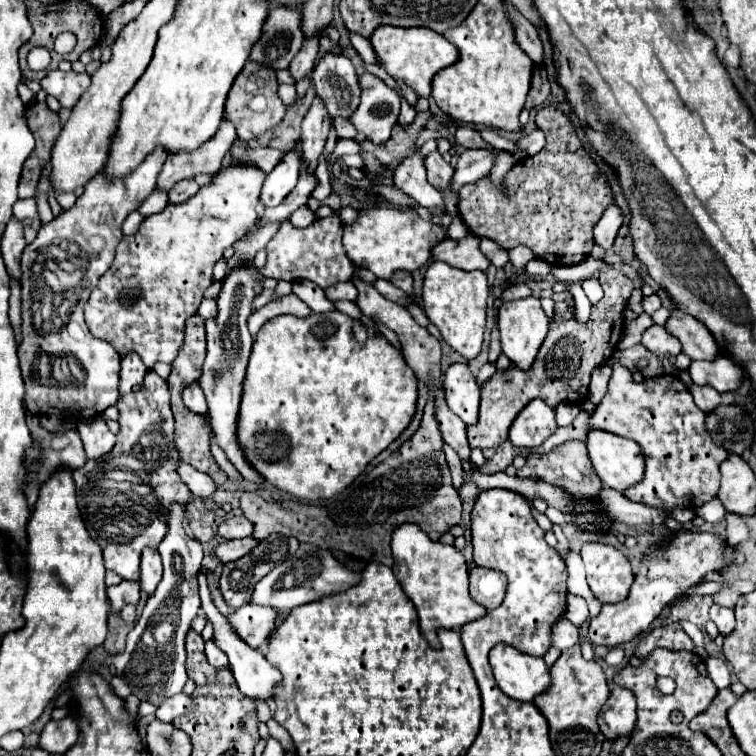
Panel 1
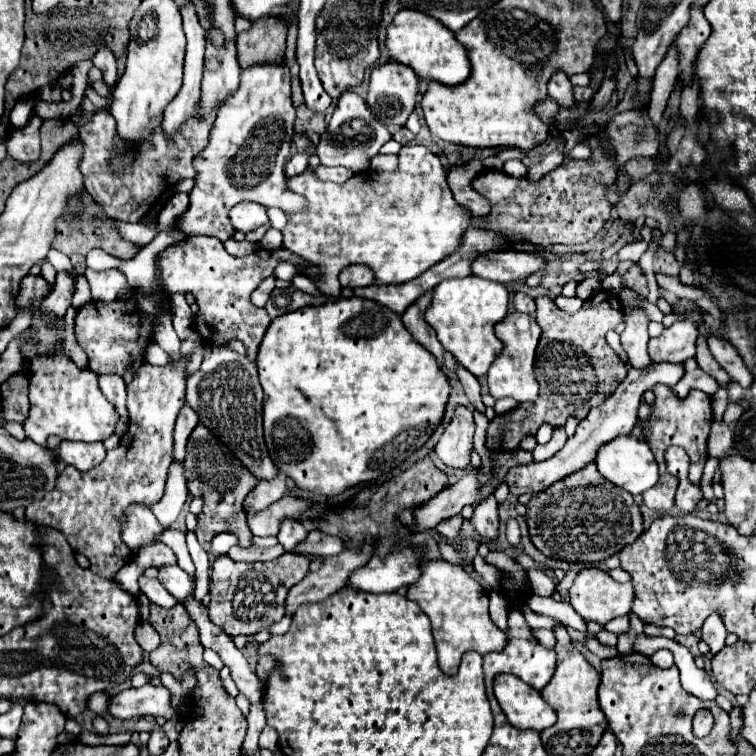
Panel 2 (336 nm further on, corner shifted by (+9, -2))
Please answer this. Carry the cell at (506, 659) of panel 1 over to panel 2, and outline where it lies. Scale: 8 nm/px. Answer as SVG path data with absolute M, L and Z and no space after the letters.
M499 675L495 679L495 697L509 723L517 729L541 733L557 721L555 711L541 699L541 693L515 675Z

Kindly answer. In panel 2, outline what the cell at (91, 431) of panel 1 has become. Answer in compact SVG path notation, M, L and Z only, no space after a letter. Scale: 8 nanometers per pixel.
M61 441L59 455L65 465L73 465L79 471L89 471L105 459L105 447L103 447L103 443Z

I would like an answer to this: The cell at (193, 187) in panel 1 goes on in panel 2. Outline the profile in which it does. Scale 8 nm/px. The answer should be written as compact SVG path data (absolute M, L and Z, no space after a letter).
M175 193L159 211L157 215L157 227L159 231L171 231L177 225L177 219L187 211L189 207L189 195L187 193Z

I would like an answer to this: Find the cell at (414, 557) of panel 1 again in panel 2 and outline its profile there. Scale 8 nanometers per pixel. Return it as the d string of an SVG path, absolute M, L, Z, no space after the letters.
M443 559L427 561L421 565L421 579L409 587L407 599L415 601L421 611L431 619L433 637L439 657L439 667L445 675L455 675L461 663L461 657L467 651L477 651L487 655L491 651L503 651L507 645L507 635L491 621L489 617L489 599L487 591L479 581L475 581L463 567L447 563Z

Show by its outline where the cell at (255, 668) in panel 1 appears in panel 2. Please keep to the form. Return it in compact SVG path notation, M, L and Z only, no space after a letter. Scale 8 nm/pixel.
M161 565L157 569L159 569L157 579L177 601L185 599L185 595L193 595L193 581L179 565Z

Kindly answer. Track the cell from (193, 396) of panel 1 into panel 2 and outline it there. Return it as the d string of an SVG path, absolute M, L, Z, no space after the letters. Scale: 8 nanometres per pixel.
M183 405L177 417L177 423L175 423L175 431L173 431L173 461L175 463L181 463L185 459L187 439L191 431L197 427L197 423L199 423L197 413L189 405Z

